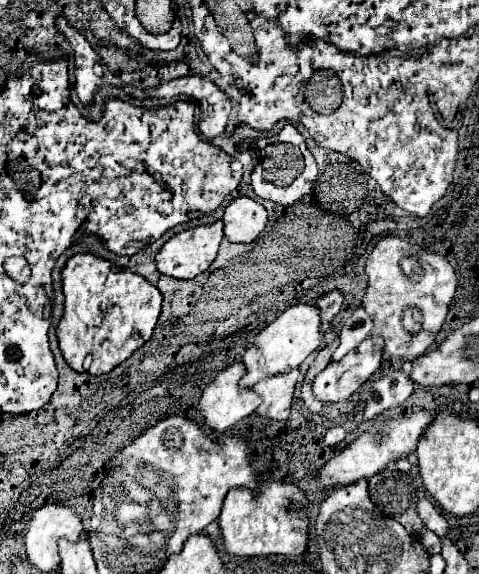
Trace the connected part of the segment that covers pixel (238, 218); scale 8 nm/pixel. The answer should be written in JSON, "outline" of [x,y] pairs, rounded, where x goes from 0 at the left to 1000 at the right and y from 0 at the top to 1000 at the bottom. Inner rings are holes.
{"outline":[[[499,341],[470,362],[466,390],[478,422],[528,422],[557,390],[557,366],[545,352]]]}

